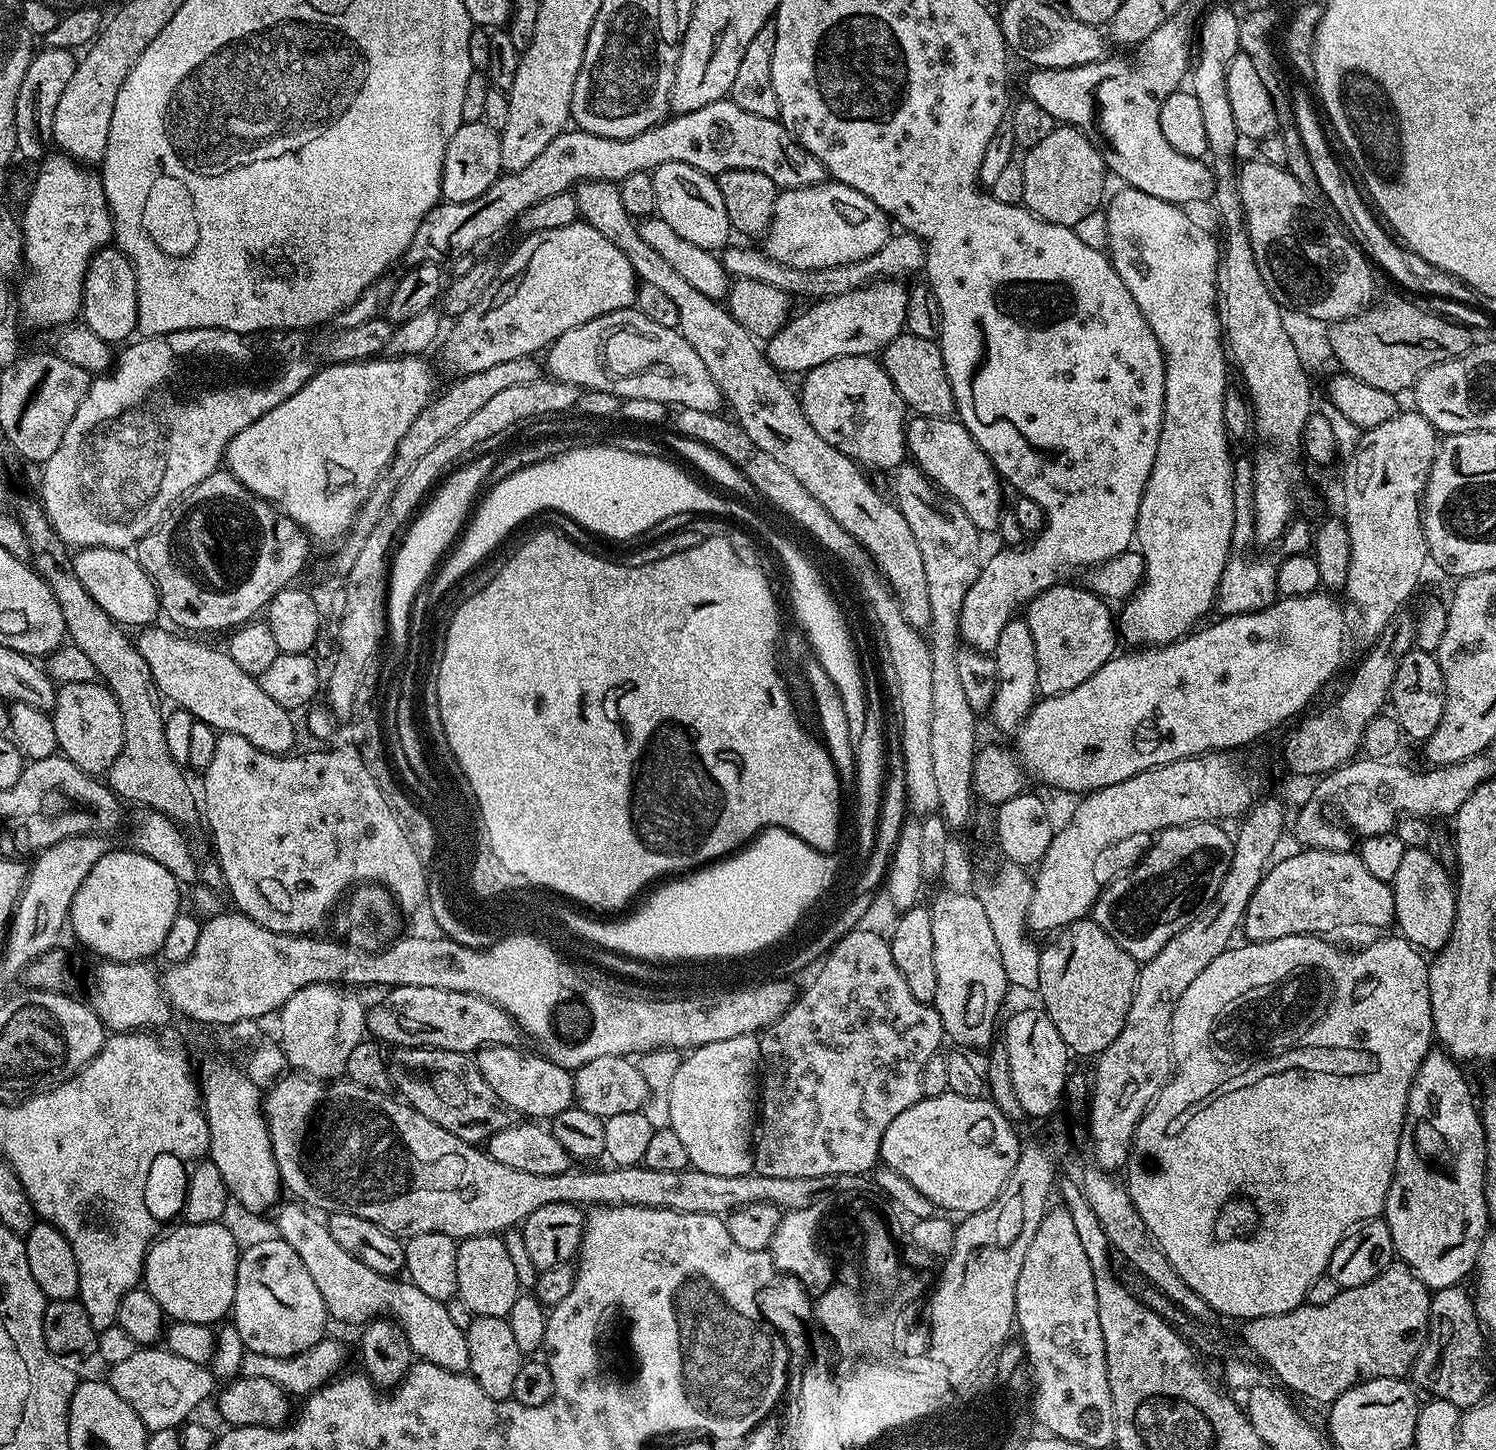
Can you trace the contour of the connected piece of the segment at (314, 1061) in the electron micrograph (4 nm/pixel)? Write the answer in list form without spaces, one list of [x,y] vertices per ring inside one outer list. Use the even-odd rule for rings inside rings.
[[[311,984],[298,990],[294,998],[290,998],[280,1007],[278,1043],[289,1065],[297,1073],[329,1082],[345,1075],[346,1062],[350,1059],[354,1046],[358,1046],[366,1036],[366,1004],[352,992],[355,991],[351,987],[338,984]]]

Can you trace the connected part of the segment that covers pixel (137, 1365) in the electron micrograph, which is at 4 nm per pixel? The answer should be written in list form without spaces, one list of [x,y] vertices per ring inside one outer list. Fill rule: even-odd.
[[[140,1346],[130,1358],[107,1369],[106,1382],[142,1418],[149,1432],[179,1429],[208,1395],[213,1395],[214,1377],[208,1364],[189,1362],[164,1346]]]

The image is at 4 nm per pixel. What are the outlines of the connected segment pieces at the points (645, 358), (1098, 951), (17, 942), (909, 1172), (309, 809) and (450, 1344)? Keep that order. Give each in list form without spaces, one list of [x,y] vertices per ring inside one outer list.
[[[635,307],[623,308],[594,318],[574,330],[566,330],[566,334],[562,334],[553,344],[548,345],[547,356],[547,375],[567,384],[575,384],[581,390],[614,394],[620,397],[621,401],[649,400],[662,402],[666,406],[707,412],[720,412],[722,408],[718,386],[710,378],[710,370],[706,370],[702,358],[698,358],[694,346],[690,346],[690,342],[686,342],[686,338],[682,338],[677,329],[658,326],[658,322],[650,322],[650,318],[636,311]]]
[[[1091,918],[1075,920],[1073,924],[1065,924],[1059,929],[1060,932],[1048,945],[1040,948],[1038,958],[1038,996],[1044,1013],[1054,1022],[1054,1030],[1066,1042],[1069,1053],[1080,1056],[1095,1058],[1118,1038],[1122,1026],[1126,1022],[1126,1014],[1130,1010],[1130,1002],[1134,998],[1134,986],[1138,962],[1102,926],[1098,926]]]
[[[71,836],[54,846],[43,849],[40,856],[27,869],[24,878],[24,889],[16,899],[16,907],[12,910],[12,919],[8,922],[8,930],[4,940],[4,968],[8,972],[21,973],[32,960],[36,960],[44,952],[53,951],[57,947],[56,939],[60,931],[65,931],[68,924],[68,911],[72,905],[72,895],[82,886],[86,874],[102,858],[106,851],[105,837]]]
[[[950,1091],[944,1092],[941,1096],[924,1096],[914,1106],[902,1110],[902,1114],[898,1114],[898,1118],[894,1118],[894,1122],[890,1122],[890,1126],[886,1126],[886,1134],[882,1134],[880,1160],[886,1166],[890,1166],[890,1170],[898,1170],[898,1174],[902,1174],[902,1178],[906,1178],[922,1194],[926,1194],[926,1198],[930,1198],[930,1202],[936,1205],[937,1209],[943,1210],[948,1214],[953,1214],[952,1212],[960,1212],[959,1214],[977,1212],[986,1206],[990,1206],[994,1202],[994,1198],[998,1198],[1002,1186],[1006,1186],[1006,1178],[1010,1178],[1010,1170],[1014,1170],[1014,1162],[1018,1162],[1020,1157],[1022,1140],[1016,1137],[1012,1124],[1013,1121],[1009,1117],[1004,1116],[1002,1110],[998,1110],[998,1106],[993,1104],[991,1099],[988,1098],[981,1098],[979,1096],[962,1098]]]
[[[221,732],[216,737],[214,758],[210,758],[210,766],[203,769],[204,796],[202,792],[202,820],[212,831],[212,848],[216,851],[215,863],[219,864],[224,875],[224,888],[232,895],[237,909],[254,922],[266,926],[266,930],[281,932],[287,936],[312,936],[324,924],[328,911],[336,904],[336,899],[353,887],[361,884],[383,884],[391,892],[397,905],[405,913],[411,914],[419,904],[425,903],[428,894],[428,876],[418,858],[416,848],[410,846],[409,833],[400,825],[401,817],[395,809],[386,802],[378,782],[370,774],[366,762],[362,762],[362,754],[355,746],[348,748],[332,748],[329,752],[308,752],[305,756],[285,754],[275,756],[269,752],[258,750],[258,746],[250,746],[246,738],[238,738],[238,734]]]
[[[299,1202],[291,1203],[281,1203],[275,1209],[275,1212],[277,1211],[275,1235],[286,1241],[290,1250],[294,1250],[294,1254],[298,1254],[298,1258],[302,1258],[302,1266],[306,1266],[310,1278],[314,1278],[314,1286],[318,1286],[318,1294],[322,1294],[322,1302],[333,1321],[345,1320],[348,1324],[363,1326],[369,1320],[387,1318],[404,1331],[406,1342],[410,1342],[413,1357],[419,1358],[426,1364],[442,1366],[451,1372],[461,1374],[468,1372],[470,1346],[466,1346],[466,1331],[452,1321],[450,1310],[445,1301],[435,1300],[427,1294],[422,1294],[422,1290],[418,1290],[418,1286],[414,1286],[407,1279],[383,1276],[374,1270],[370,1270],[370,1266],[358,1262],[358,1258],[354,1258],[354,1254],[349,1254],[346,1250],[342,1250],[342,1246],[338,1246],[336,1239],[330,1234],[327,1223],[319,1215],[313,1214]]]

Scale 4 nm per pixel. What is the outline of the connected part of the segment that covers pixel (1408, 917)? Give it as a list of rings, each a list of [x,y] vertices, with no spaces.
[[[1405,848],[1398,874],[1394,874],[1390,883],[1396,903],[1394,924],[1400,927],[1399,935],[1425,953],[1439,952],[1450,938],[1456,921],[1456,890],[1449,869],[1447,872],[1428,848]]]

